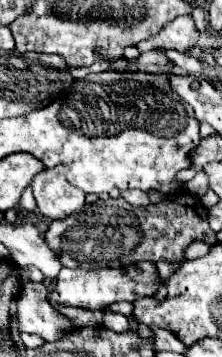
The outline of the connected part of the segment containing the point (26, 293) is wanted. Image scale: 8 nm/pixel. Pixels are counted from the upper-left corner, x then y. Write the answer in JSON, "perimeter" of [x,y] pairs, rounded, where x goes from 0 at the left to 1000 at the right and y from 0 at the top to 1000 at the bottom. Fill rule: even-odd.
{"perimeter":[[[108,793],[99,810],[90,810],[90,826],[72,838],[72,905],[81,905],[81,922],[90,927],[117,927],[117,933],[162,933],[180,938],[189,950],[207,955],[252,955],[270,950],[270,938],[324,927],[324,905],[279,882],[261,877],[225,849],[216,849],[216,821],[243,810],[248,796],[230,796],[234,807],[207,804],[198,793]]]}

